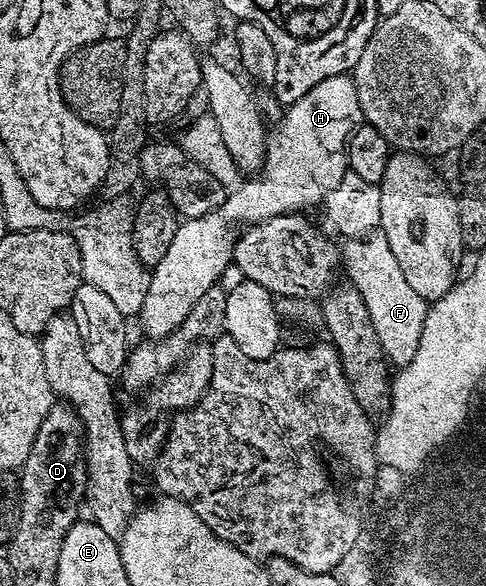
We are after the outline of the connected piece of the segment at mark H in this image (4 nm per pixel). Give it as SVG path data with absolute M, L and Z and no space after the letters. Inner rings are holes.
M350 76L330 77L321 79L313 91L301 95L297 103L286 106L285 112L279 117L276 129L270 130L267 139L267 157L263 160L263 168L250 179L242 180L234 186L223 201L221 207L215 208L207 215L186 218L179 223L171 245L165 256L150 272L150 283L146 289L142 309L137 314L143 323L143 329L154 339L162 339L173 332L189 315L193 304L209 291L211 286L218 284L223 273L234 260L236 232L231 227L246 227L280 217L286 213L307 211L310 205L326 202L329 191L341 183L341 179L349 171L347 168L347 140L351 132L364 120L363 112L357 99L354 80Z

